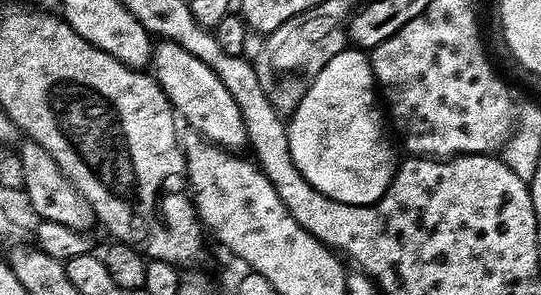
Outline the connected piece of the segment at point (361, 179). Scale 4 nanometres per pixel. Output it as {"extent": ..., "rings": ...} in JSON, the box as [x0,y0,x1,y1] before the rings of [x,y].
{"extent":[286,46,397,202],"rings":[[[354,46],[344,48],[329,58],[286,121],[289,150],[297,170],[321,194],[337,202],[377,202],[390,186],[397,167],[395,152],[383,137],[383,120],[385,124],[370,55]]]}

